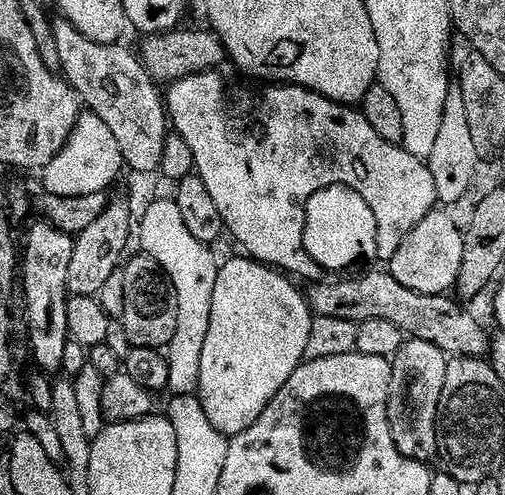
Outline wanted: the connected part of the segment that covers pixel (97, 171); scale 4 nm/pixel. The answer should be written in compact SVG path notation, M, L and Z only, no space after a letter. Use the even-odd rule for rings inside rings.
M82 112L77 117L75 128L67 140L67 144L43 168L45 174L45 194L55 196L91 196L95 192L106 192L109 185L120 176L125 166L123 152L119 152L119 143L115 141L115 135L111 128L99 120L99 116L88 112Z

